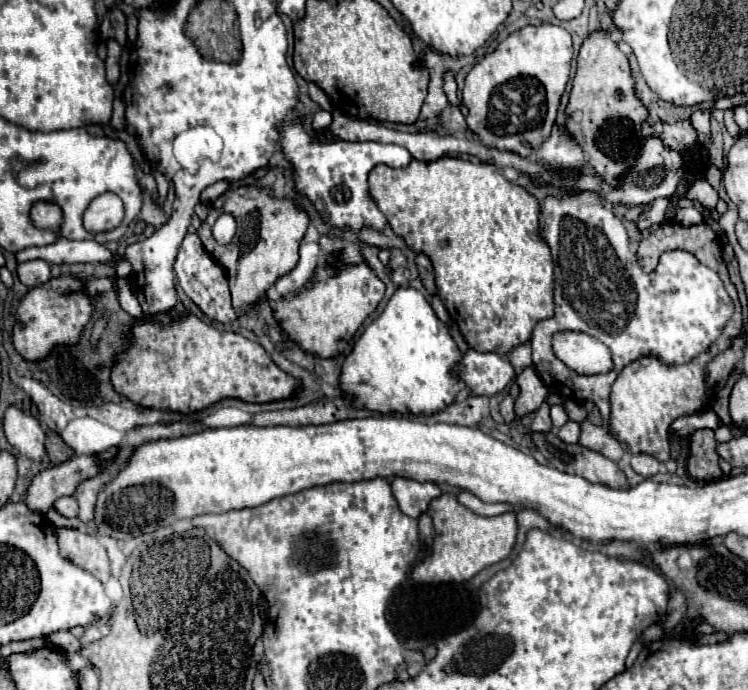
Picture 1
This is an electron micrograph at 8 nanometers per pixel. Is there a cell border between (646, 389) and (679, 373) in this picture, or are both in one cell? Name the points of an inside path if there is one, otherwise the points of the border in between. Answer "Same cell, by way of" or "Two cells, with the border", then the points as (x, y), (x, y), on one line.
Same cell, by way of (661, 379)

